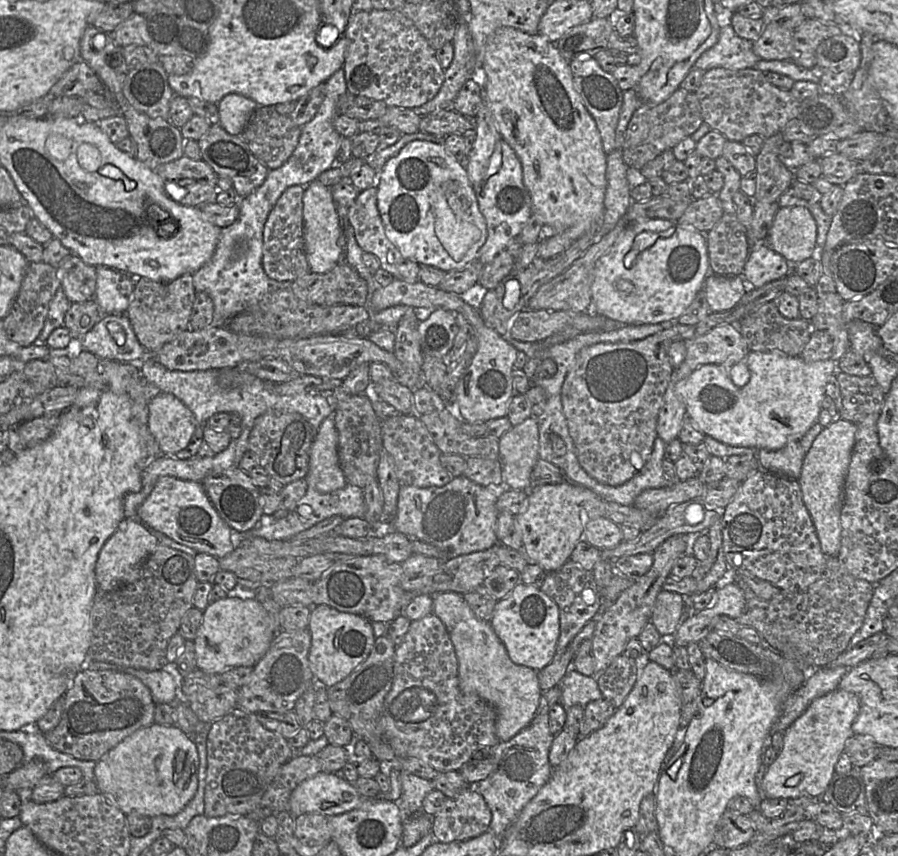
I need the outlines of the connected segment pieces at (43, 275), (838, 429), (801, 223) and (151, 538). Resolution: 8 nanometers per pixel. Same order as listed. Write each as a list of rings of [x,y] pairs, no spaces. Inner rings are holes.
[[[44,262],[29,263],[19,292],[7,315],[3,318],[3,325],[9,340],[26,347],[37,343],[37,338],[43,329],[49,305],[55,293],[61,286],[57,266]]]
[[[837,420],[825,427],[816,437],[804,458],[799,484],[804,504],[812,518],[821,550],[826,557],[837,558],[841,547],[841,510],[844,484],[855,445],[857,424]]]
[[[794,205],[779,208],[765,243],[788,262],[800,263],[812,256],[816,238],[817,225],[810,211]]]
[[[123,519],[99,551],[95,565],[97,590],[113,591],[130,584],[140,576],[141,568],[158,545],[157,538],[136,519]]]

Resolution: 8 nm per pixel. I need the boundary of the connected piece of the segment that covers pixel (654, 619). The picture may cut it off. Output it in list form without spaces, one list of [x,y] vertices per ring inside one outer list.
[[[662,590],[654,604],[650,622],[660,636],[674,635],[681,623],[683,597],[674,592]]]

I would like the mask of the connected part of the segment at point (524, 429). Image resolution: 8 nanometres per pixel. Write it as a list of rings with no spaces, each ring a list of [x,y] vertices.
[[[538,418],[513,426],[499,439],[503,486],[529,492],[531,472],[539,460]]]

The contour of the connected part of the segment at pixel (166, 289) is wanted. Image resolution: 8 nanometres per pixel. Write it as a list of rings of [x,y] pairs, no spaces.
[[[189,273],[168,282],[153,281],[146,277],[139,279],[126,315],[139,343],[148,354],[158,351],[179,333],[189,329],[195,294],[192,275]]]

